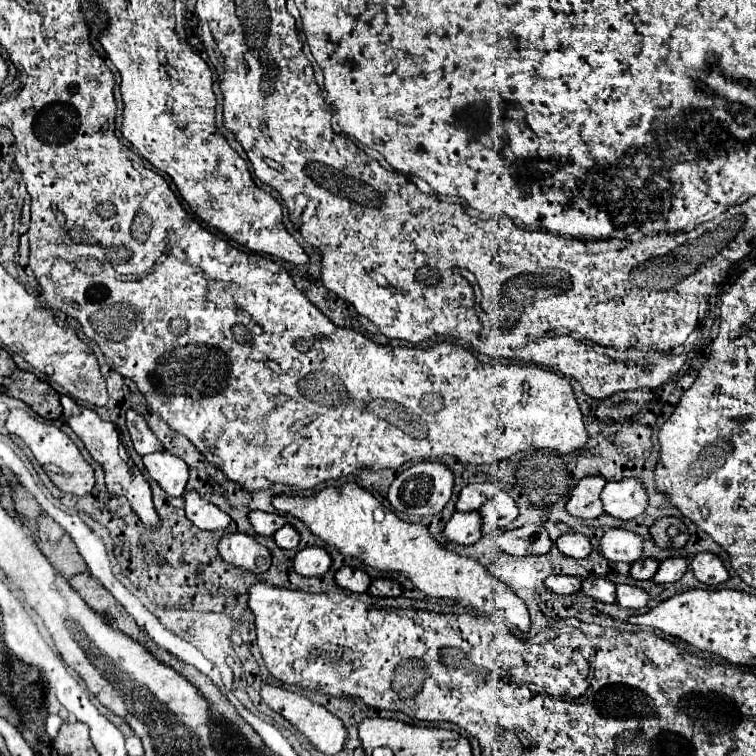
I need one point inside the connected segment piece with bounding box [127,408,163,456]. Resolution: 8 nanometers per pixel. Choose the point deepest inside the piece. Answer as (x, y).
(145, 442)

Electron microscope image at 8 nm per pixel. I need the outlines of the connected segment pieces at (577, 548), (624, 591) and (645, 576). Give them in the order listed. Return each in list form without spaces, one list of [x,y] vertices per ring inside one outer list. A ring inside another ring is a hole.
[[[563,534],[557,538],[557,548],[561,554],[565,556],[571,556],[571,558],[587,558],[589,552],[593,550],[591,548],[591,542],[585,534]]]
[[[635,584],[617,586],[617,604],[623,608],[643,608],[649,602],[649,592]]]
[[[641,558],[631,564],[631,576],[635,580],[651,580],[657,572],[659,562],[655,558]]]

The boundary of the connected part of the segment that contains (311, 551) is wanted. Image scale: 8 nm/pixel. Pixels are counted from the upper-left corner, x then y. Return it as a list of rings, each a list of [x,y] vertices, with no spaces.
[[[309,546],[297,552],[293,566],[303,576],[323,576],[331,566],[331,556],[319,546]]]

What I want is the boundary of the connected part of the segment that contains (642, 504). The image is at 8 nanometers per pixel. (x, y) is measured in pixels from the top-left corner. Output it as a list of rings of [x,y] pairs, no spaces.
[[[623,478],[619,482],[609,482],[601,492],[603,508],[615,518],[637,518],[645,512],[649,496],[641,480]]]

